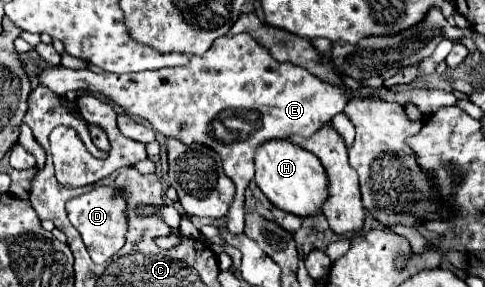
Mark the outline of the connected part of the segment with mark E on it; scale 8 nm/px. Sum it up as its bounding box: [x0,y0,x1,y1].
[36,34,384,234]

